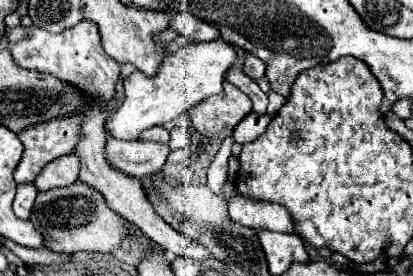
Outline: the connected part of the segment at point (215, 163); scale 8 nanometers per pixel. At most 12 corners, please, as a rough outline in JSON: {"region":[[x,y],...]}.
{"region":[[234,140],[222,142],[208,168],[206,186],[222,194]]}

